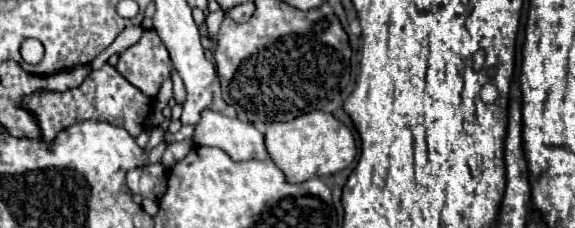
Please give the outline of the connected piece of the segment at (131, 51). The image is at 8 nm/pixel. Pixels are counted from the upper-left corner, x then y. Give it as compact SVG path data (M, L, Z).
M144 30L142 38L118 58L118 72L146 96L156 96L160 84L170 76L170 56L154 30Z

